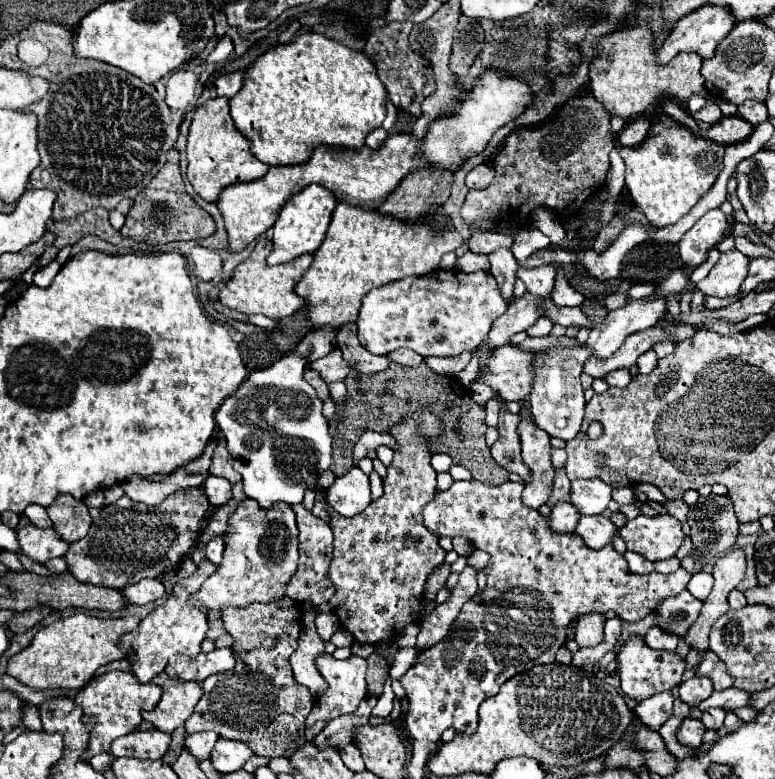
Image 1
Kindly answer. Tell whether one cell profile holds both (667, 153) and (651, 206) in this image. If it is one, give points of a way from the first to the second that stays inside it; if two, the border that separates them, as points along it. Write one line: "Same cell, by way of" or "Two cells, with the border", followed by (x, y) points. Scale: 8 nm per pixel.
Same cell, by way of (668, 181)

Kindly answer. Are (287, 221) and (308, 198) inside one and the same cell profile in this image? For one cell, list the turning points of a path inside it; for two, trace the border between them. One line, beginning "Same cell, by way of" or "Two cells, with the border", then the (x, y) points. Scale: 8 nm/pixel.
Same cell, by way of (287, 217), (296, 213)

